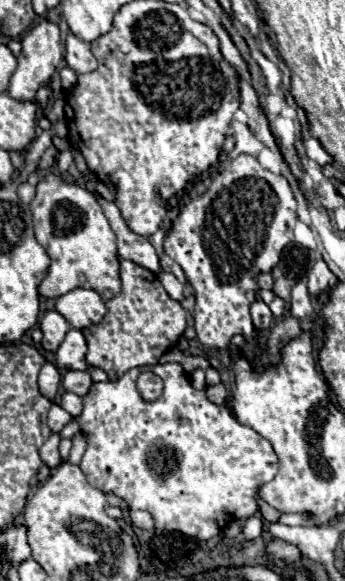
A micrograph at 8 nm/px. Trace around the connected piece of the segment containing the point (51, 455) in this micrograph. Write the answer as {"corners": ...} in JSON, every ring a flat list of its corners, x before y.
{"corners":[[52,434,52,436,44,442,44,446,40,448,40,458,42,458,44,464,48,464,50,468,56,468,56,466,62,462,62,458,60,458,60,454,58,454,58,444,60,444,60,436,58,436,58,434]]}

